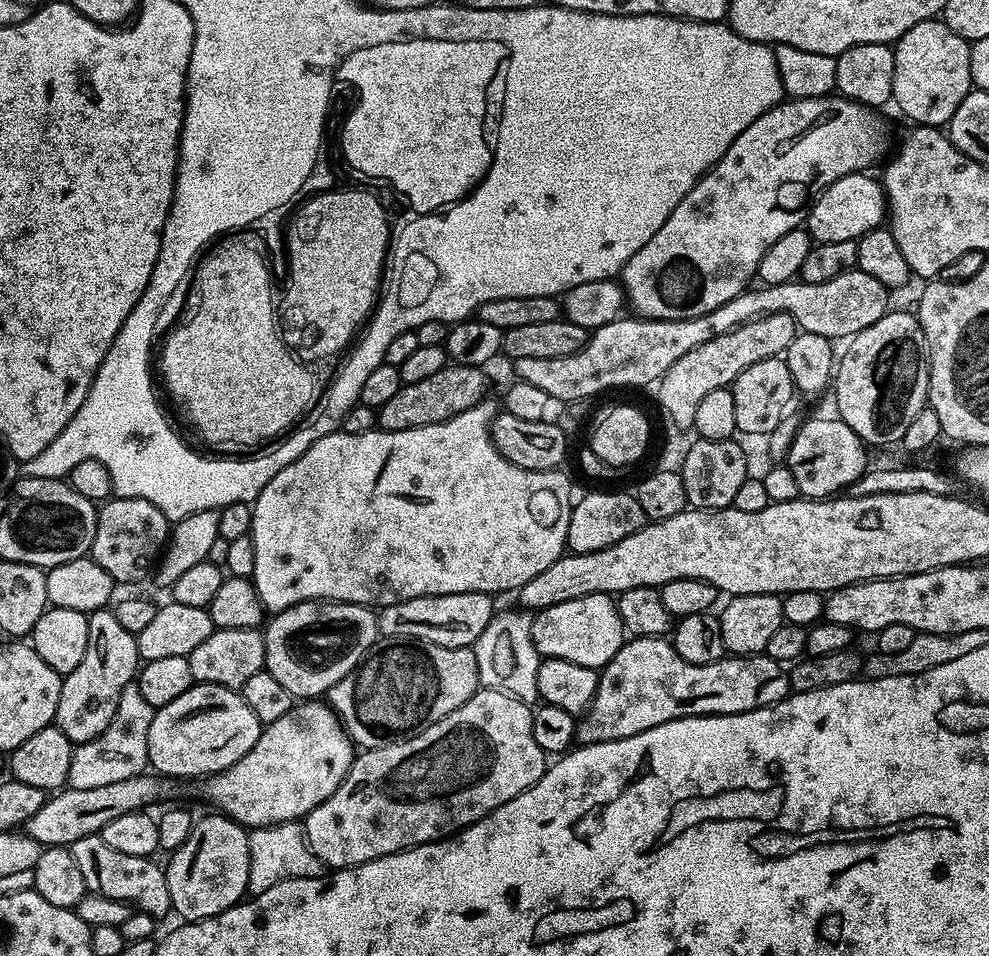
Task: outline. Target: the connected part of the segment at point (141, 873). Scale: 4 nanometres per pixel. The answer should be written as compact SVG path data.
M98 834L78 838L70 846L70 850L74 854L74 862L78 862L78 870L82 870L82 878L89 893L114 898L155 918L161 918L172 912L170 886L164 877L164 868L156 865L155 859L122 854L119 850L106 846L106 842L102 842Z

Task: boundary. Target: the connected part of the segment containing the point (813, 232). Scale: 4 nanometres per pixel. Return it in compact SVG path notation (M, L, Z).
M864 170L846 174L813 200L808 209L806 231L815 243L857 241L885 223L886 197L883 183L877 177L875 180L868 175L872 174Z

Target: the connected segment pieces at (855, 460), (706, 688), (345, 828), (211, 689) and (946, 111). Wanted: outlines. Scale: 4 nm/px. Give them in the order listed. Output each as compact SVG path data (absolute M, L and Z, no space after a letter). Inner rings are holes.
M839 418L808 420L796 429L786 457L786 467L798 481L800 496L810 500L835 497L848 490L869 467L864 441Z
M638 636L629 639L614 654L609 664L599 673L598 690L587 712L579 717L576 740L580 744L610 742L618 738L630 738L650 730L662 722L670 722L687 716L729 716L749 712L755 708L770 708L790 695L789 669L779 660L771 660L767 654L754 656L725 655L723 659L708 665L692 665L678 655L672 642L659 636Z
M481 687L458 710L434 722L422 734L361 751L338 790L304 817L304 836L310 850L329 869L357 868L359 864L456 835L534 786L545 767L546 753L534 742L532 708L510 694Z
M196 682L193 683L190 690L186 690L186 694L178 694L178 698L174 698L174 702L166 702L166 706L153 711L152 721L150 722L150 734L148 735L148 763L162 776L171 776L173 778L188 778L184 776L203 778L205 776L213 776L216 772L225 772L227 768L234 766L234 762L238 762L246 754L250 754L254 742L258 742L261 731L262 725L260 720L254 718L254 710L250 710L250 706L246 706L243 696L240 695L237 689L218 686L217 684L201 684Z
M933 18L918 22L894 44L894 86L892 100L910 119L916 120L920 126L944 126L951 120L954 110L958 110L961 102L973 91L972 75L970 74L970 44L954 30L944 25L943 19Z

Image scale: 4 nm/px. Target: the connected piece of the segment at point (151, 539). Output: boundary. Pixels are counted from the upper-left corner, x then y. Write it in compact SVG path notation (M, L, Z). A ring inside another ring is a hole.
M109 498L99 505L90 558L110 574L117 585L136 584L149 579L158 557L168 542L170 521L150 502L142 498Z

